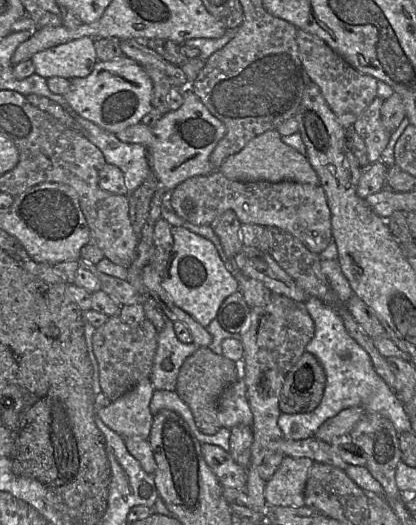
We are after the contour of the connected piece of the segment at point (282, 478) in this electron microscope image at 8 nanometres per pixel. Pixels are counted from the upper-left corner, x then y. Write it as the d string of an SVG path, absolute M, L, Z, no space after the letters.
M285 456L273 477L266 482L267 505L305 506L304 491L313 463L310 458Z

